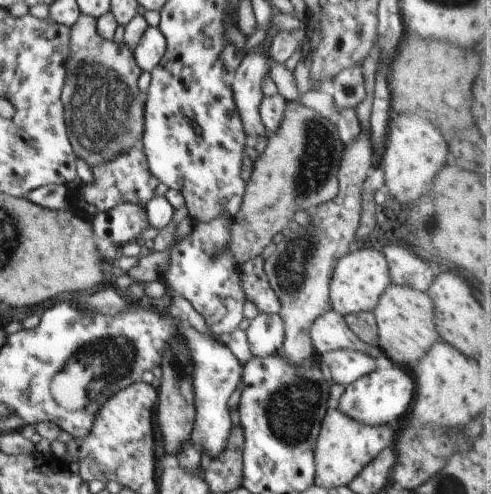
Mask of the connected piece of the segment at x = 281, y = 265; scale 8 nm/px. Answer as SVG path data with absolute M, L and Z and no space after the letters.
M362 130L362 134L353 142L344 144L339 158L339 192L336 198L306 211L310 215L310 224L298 226L294 232L280 234L265 254L263 270L270 287L278 296L281 305L279 316L285 329L285 340L278 354L295 365L304 365L312 360L315 349L311 327L322 314L331 310L330 280L338 260L349 254L350 244L356 240L356 229L361 220L361 194L374 167L373 159L370 134Z

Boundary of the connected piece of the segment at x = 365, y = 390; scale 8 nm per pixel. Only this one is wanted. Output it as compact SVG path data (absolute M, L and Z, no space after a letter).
M398 364L379 365L371 374L347 385L346 392L340 398L338 409L349 418L369 425L391 426L410 406L415 392L415 385L410 376L398 368Z

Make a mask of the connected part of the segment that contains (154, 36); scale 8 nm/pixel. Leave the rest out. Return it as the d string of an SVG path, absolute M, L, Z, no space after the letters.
M149 27L133 51L134 61L142 72L151 73L164 57L166 48L167 43L162 32L157 27Z

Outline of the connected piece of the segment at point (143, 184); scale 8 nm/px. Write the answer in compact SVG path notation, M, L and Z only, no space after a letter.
M142 146L132 148L117 158L103 162L103 164L92 169L94 182L92 184L81 184L81 188L70 199L71 207L75 205L78 194L82 196L82 200L88 206L94 208L94 214L111 210L114 206L123 203L145 206L153 197L156 197L154 189L160 182L152 176L148 169Z

